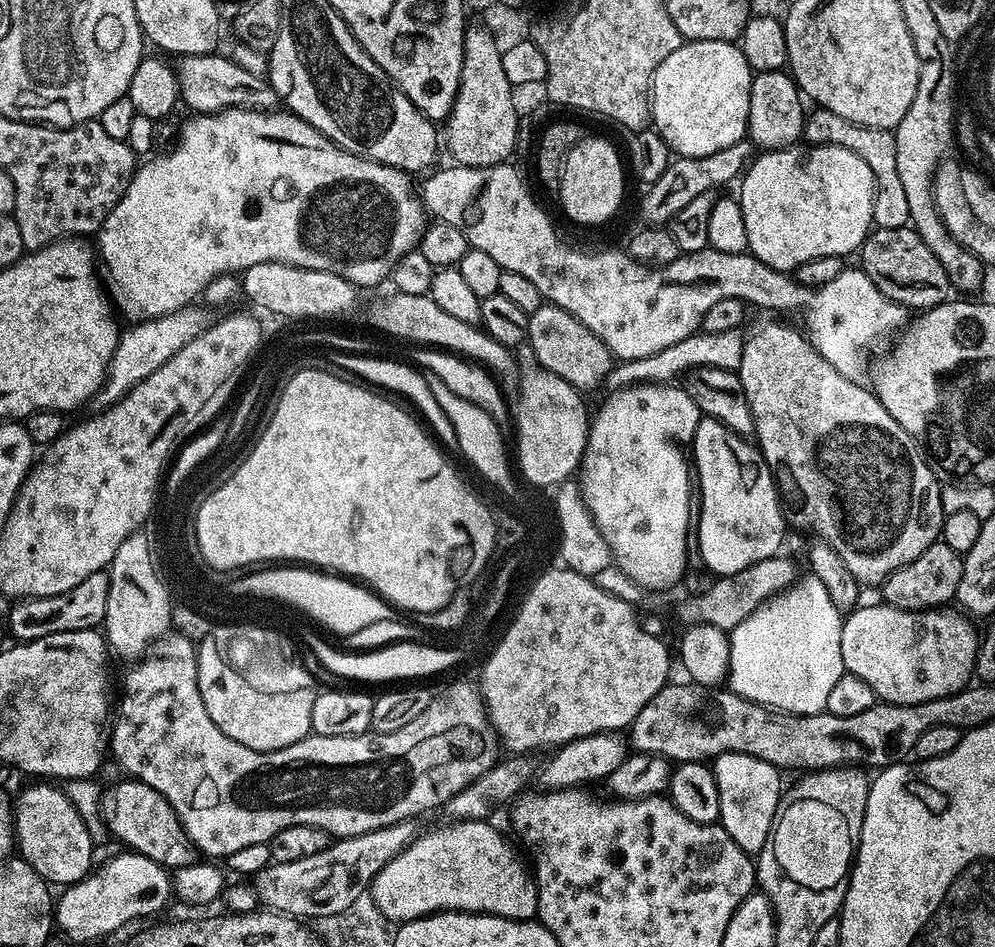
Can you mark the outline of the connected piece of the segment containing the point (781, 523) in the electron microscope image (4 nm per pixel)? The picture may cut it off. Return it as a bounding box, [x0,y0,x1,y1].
[690,418,786,578]

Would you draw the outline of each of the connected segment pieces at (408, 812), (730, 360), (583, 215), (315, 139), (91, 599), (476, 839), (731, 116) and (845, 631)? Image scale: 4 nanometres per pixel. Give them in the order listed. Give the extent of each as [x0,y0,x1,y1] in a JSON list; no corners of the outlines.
[[112,636,498,858],[613,328,746,386],[558,134,626,224],[98,108,414,318],[8,571,110,642],[371,818,536,920],[652,40,753,157],[840,602,978,704]]

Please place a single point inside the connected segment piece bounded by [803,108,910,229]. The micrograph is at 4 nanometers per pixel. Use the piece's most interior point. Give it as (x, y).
(877, 147)

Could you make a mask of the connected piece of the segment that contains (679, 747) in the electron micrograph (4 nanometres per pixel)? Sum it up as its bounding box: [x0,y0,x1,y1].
[630,684,865,770]

